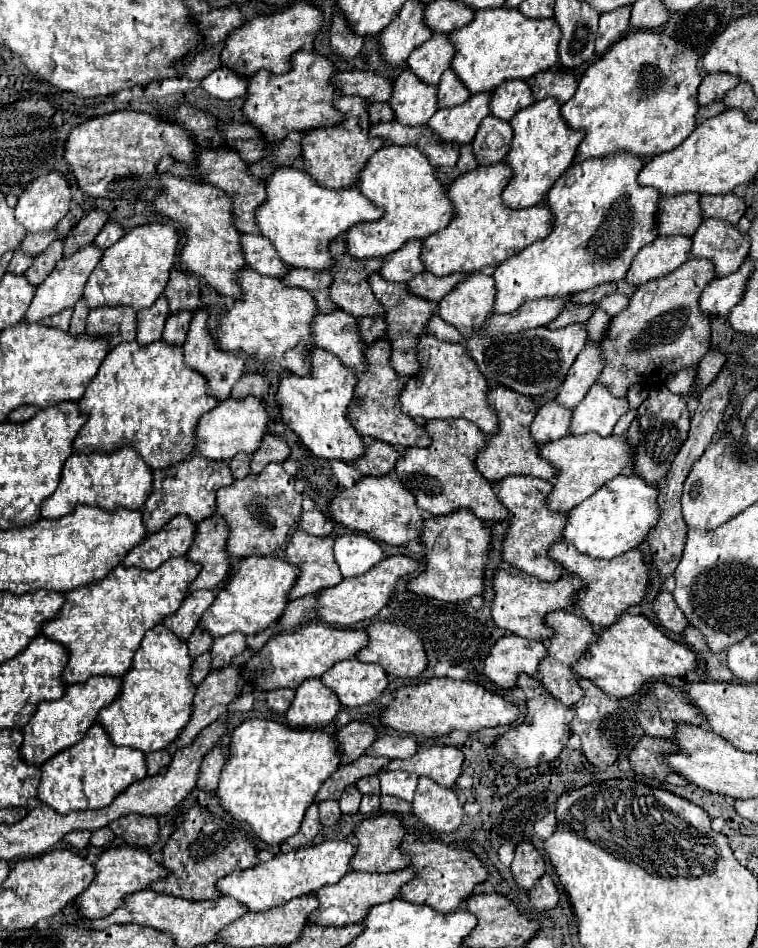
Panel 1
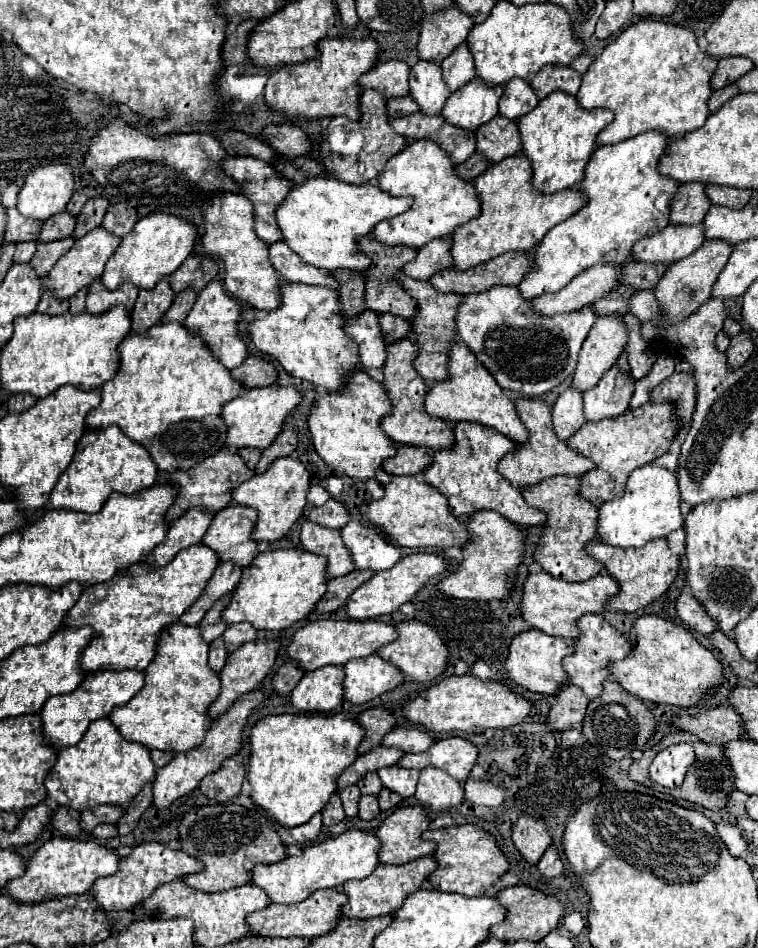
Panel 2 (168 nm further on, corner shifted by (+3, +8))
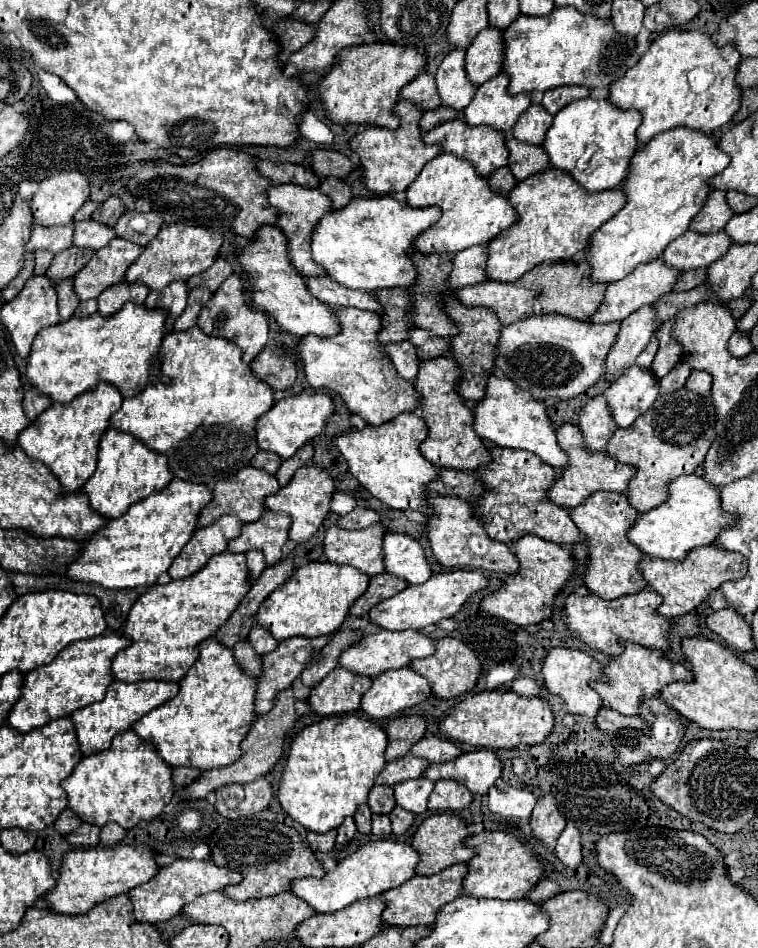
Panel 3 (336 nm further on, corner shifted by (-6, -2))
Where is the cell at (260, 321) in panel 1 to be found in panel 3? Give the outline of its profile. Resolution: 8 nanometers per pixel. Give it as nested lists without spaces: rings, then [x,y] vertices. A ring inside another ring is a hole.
[[[339,306],[339,308],[335,308],[335,316],[341,324],[341,330],[337,336],[321,338],[321,336],[307,334],[307,336],[301,336],[295,346],[295,350],[299,352],[301,364],[303,364],[307,384],[315,390],[325,388],[329,392],[335,392],[353,414],[359,414],[369,424],[383,424],[383,422],[391,420],[397,412],[415,410],[419,406],[419,396],[417,396],[413,384],[407,380],[401,380],[401,376],[397,376],[397,372],[391,366],[391,360],[387,360],[387,356],[381,352],[381,344],[377,342],[375,334],[381,328],[379,314],[369,312],[369,310],[351,308],[351,306]]]

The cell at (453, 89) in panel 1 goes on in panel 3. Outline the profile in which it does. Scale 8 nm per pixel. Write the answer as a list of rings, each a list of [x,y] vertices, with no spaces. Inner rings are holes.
[[[485,28],[475,36],[471,46],[467,48],[465,72],[467,72],[467,80],[473,86],[479,86],[499,74],[501,70],[501,44],[499,42],[501,42],[501,30]]]

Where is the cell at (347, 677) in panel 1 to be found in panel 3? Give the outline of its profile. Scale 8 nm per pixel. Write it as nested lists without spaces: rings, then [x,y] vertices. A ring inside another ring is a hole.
[[[407,666],[375,676],[371,688],[361,696],[361,710],[369,718],[389,718],[391,714],[411,708],[429,696],[431,688],[427,680]]]

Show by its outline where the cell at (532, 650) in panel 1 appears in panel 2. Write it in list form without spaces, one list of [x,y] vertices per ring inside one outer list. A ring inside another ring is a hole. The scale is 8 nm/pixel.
[[[528,630],[528,632],[514,636],[514,640],[510,644],[510,654],[508,654],[508,660],[504,666],[516,684],[520,684],[532,692],[538,692],[538,694],[554,696],[562,690],[564,684],[568,684],[568,674],[562,668],[562,660],[572,654],[574,654],[574,646],[570,642],[566,644],[566,640],[548,636],[540,630]]]

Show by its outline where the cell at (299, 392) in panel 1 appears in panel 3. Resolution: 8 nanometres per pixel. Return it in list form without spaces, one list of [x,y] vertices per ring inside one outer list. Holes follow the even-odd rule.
[[[401,412],[397,418],[391,418],[381,426],[367,424],[361,430],[351,428],[343,434],[337,434],[333,444],[347,460],[357,482],[375,498],[385,502],[389,508],[411,508],[427,514],[429,506],[425,502],[425,484],[437,478],[437,468],[419,454],[419,444],[425,440],[425,436],[427,432],[423,420],[417,418],[415,412]]]

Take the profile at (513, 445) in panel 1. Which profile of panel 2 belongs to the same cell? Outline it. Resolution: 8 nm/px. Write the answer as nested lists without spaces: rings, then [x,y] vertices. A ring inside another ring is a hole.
[[[516,400],[516,408],[518,414],[524,422],[524,426],[530,432],[530,438],[526,444],[518,444],[516,452],[508,454],[506,458],[502,458],[502,462],[498,464],[500,474],[512,484],[512,486],[520,486],[520,488],[528,488],[534,486],[536,482],[542,482],[544,478],[552,478],[552,476],[582,476],[588,470],[594,470],[594,462],[590,462],[590,458],[582,456],[580,452],[572,450],[564,440],[556,438],[556,432],[552,430],[552,406],[540,400]]]

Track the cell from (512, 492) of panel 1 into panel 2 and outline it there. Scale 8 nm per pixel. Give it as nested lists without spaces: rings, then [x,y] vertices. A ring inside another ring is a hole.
[[[554,476],[548,480],[542,480],[536,486],[530,486],[524,490],[524,498],[534,508],[540,508],[548,514],[548,522],[544,524],[544,534],[538,544],[536,560],[542,564],[542,568],[562,580],[568,582],[584,582],[586,578],[594,578],[604,570],[602,562],[596,562],[584,546],[592,540],[596,540],[596,510],[598,504],[588,502],[580,496],[580,478],[576,476]]]

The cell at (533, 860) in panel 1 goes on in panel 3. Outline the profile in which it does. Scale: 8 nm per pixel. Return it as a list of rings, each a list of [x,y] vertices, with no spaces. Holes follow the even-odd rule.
[[[543,796],[541,800],[537,800],[529,826],[533,830],[533,836],[545,848],[549,848],[549,850],[555,848],[555,842],[557,842],[561,830],[565,828],[565,818],[557,810],[557,804],[555,804],[553,796]]]

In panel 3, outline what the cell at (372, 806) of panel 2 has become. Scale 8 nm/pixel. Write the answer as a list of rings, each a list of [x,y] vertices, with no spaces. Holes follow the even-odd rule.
[[[373,814],[373,830],[375,836],[387,838],[391,834],[391,820],[387,814]]]

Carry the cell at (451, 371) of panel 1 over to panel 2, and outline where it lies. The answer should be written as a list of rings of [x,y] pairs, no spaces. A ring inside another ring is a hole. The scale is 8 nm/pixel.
[[[454,344],[450,350],[450,378],[444,382],[436,382],[426,396],[426,410],[432,416],[450,420],[450,422],[480,422],[488,428],[498,430],[500,434],[508,436],[514,442],[528,440],[528,430],[522,424],[514,402],[508,398],[508,394],[500,388],[500,384],[480,366],[476,356],[464,346]]]

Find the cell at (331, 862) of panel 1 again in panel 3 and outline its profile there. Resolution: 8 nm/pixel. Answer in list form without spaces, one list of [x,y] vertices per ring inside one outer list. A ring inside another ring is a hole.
[[[371,840],[365,846],[357,848],[357,852],[339,860],[335,870],[325,872],[323,878],[299,878],[291,882],[289,892],[297,898],[305,900],[315,912],[337,912],[357,900],[377,896],[389,888],[401,886],[405,880],[413,878],[413,870],[417,866],[417,852],[403,842],[393,840]]]

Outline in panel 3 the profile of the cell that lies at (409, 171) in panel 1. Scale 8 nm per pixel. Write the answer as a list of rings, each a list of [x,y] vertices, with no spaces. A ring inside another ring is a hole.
[[[439,154],[427,162],[419,176],[407,186],[405,194],[409,206],[439,206],[443,212],[439,222],[415,238],[415,250],[421,254],[455,254],[469,246],[487,244],[517,218],[511,204],[503,196],[493,194],[485,178],[481,178],[467,160],[459,160],[453,154]]]

